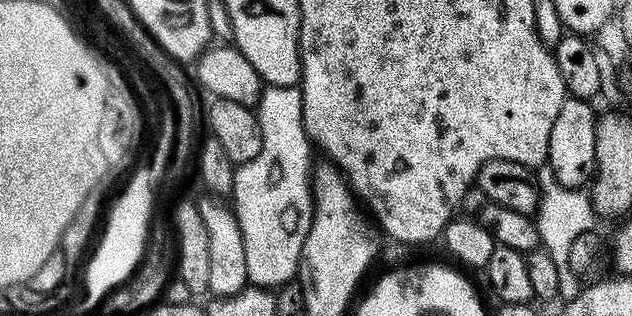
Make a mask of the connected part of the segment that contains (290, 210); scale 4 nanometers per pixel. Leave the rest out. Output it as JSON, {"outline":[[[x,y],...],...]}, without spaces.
{"outline":[[[292,85],[262,88],[255,112],[259,131],[263,131],[263,147],[251,163],[236,166],[231,208],[243,231],[250,282],[257,287],[281,287],[298,276],[303,243],[311,231],[315,208],[309,165],[311,142],[303,127],[300,88]]]}

